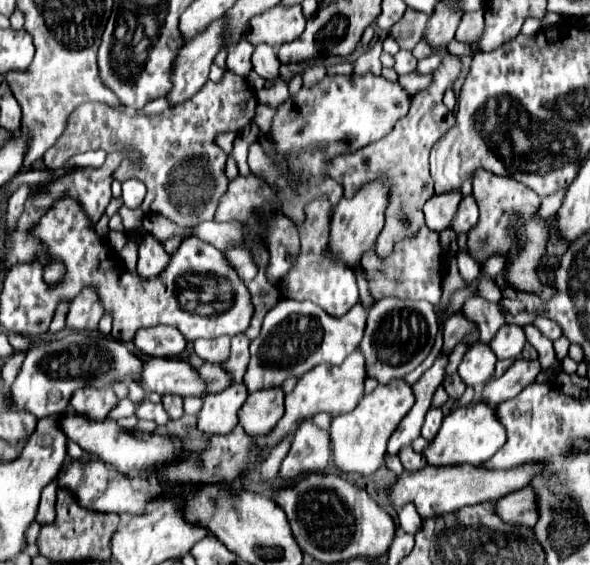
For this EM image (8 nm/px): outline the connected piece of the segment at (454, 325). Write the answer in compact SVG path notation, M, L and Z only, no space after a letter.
M461 313L457 315L451 315L449 321L445 323L445 329L443 329L443 351L445 353L451 353L453 347L459 343L461 337L465 337L469 333L469 329L475 327L473 321L467 321Z

